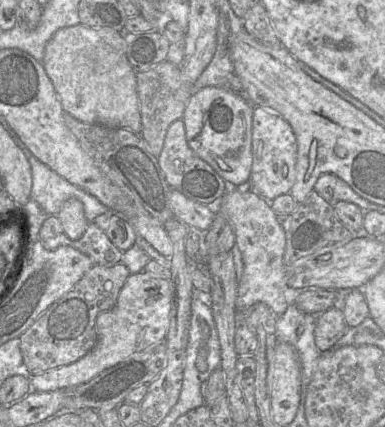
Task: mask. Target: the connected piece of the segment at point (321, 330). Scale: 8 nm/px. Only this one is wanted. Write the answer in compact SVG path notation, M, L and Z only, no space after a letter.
M332 307L317 316L315 344L321 352L329 351L348 330L344 314Z

